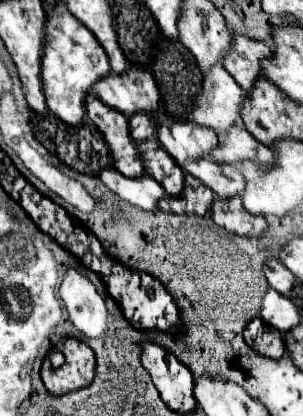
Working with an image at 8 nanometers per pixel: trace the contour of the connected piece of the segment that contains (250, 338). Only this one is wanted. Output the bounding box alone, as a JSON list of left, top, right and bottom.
[245,319,285,359]

